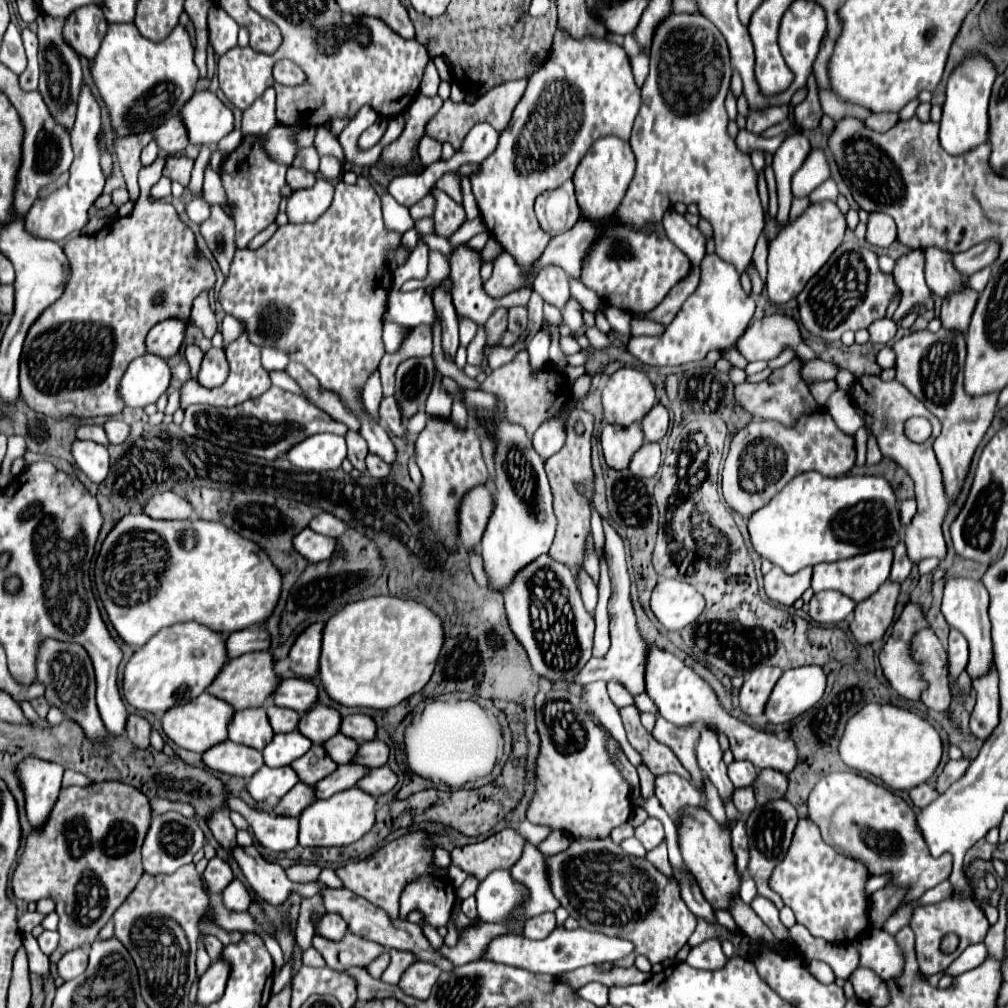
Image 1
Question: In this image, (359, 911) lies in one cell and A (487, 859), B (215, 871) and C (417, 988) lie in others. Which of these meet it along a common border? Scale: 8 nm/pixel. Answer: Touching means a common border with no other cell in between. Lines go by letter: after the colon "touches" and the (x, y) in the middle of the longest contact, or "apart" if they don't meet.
A: apart
B: apart
C: touches (433, 963)

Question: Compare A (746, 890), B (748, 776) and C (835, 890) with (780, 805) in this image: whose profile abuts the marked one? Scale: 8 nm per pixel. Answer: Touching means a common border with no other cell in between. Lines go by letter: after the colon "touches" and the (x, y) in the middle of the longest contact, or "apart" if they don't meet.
A: touches (750, 878)
B: apart
C: touches (778, 864)

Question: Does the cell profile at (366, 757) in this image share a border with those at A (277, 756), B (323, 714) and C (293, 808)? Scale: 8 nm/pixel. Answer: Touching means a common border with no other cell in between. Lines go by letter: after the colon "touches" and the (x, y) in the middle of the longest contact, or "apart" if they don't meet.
A: apart
B: apart
C: apart

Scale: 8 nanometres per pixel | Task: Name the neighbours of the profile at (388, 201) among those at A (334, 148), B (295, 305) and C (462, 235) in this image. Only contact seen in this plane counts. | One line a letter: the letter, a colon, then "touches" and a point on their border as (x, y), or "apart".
A: apart
B: touches (383, 219)
C: apart

